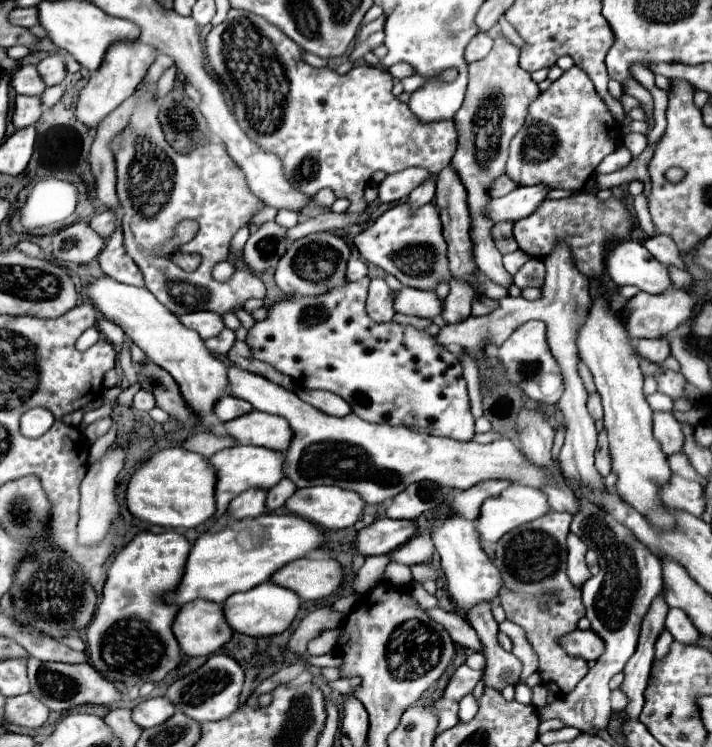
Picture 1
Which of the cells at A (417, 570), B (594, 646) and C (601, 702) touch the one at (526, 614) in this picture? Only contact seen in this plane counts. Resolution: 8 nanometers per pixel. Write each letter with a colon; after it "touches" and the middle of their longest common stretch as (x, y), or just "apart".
A: apart
B: touches (565, 649)
C: touches (574, 686)

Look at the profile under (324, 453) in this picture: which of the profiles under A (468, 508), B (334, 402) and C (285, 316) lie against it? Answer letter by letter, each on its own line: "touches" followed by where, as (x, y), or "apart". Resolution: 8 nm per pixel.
A: touches (486, 480)
B: touches (318, 408)
C: touches (410, 428)

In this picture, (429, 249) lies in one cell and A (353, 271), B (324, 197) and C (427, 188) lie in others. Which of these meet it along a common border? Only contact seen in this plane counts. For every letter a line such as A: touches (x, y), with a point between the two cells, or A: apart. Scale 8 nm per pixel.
A: touches (362, 259)
B: apart
C: touches (418, 208)

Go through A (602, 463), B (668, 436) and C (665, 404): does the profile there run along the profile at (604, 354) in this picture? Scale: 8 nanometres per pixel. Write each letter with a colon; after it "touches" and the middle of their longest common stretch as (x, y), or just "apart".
A: touches (608, 449)
B: touches (655, 437)
C: touches (648, 404)

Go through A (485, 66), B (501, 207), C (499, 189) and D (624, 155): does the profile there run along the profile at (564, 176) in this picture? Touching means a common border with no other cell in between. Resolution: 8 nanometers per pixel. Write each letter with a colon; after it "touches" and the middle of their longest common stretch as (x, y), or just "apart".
A: touches (517, 132)
B: touches (538, 183)
C: touches (513, 179)
D: touches (606, 156)

